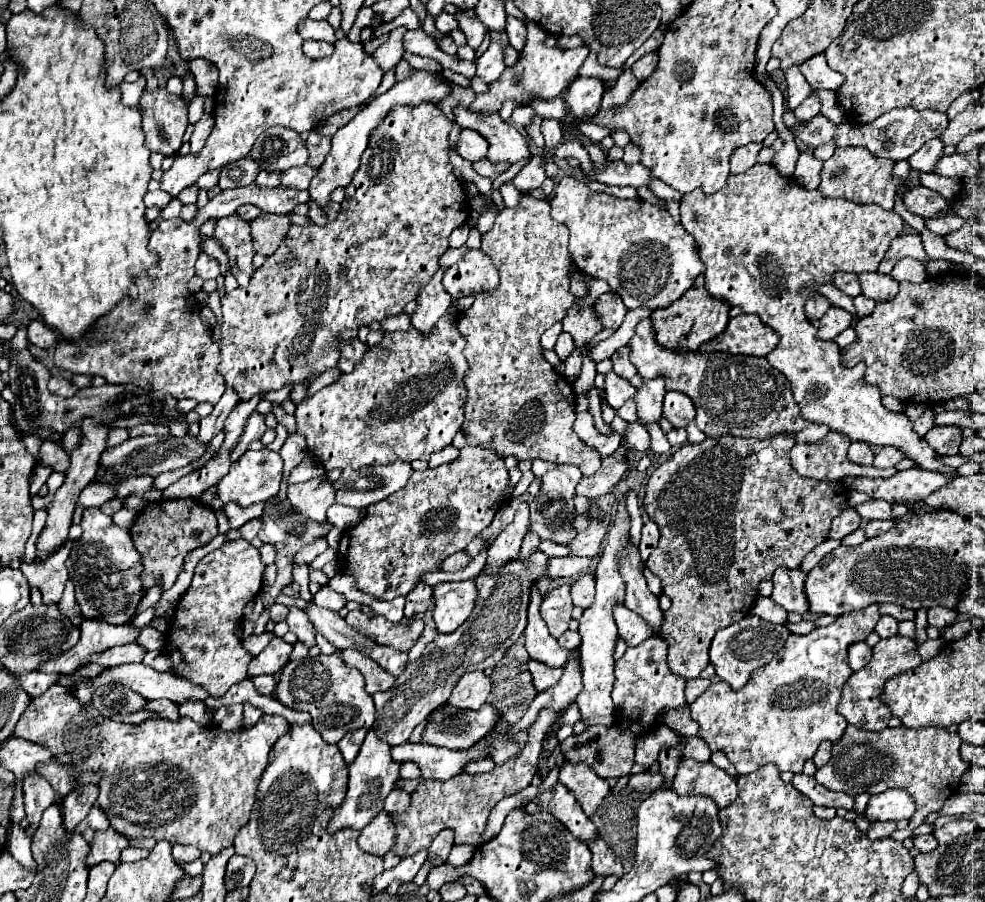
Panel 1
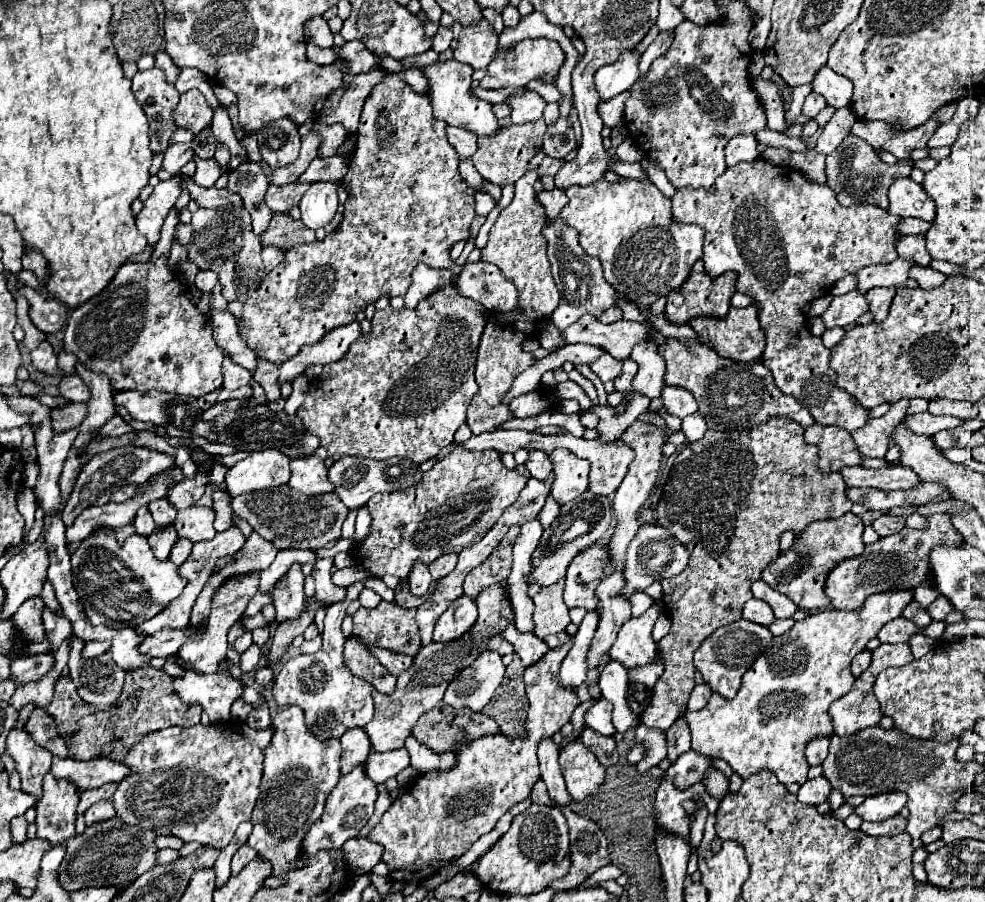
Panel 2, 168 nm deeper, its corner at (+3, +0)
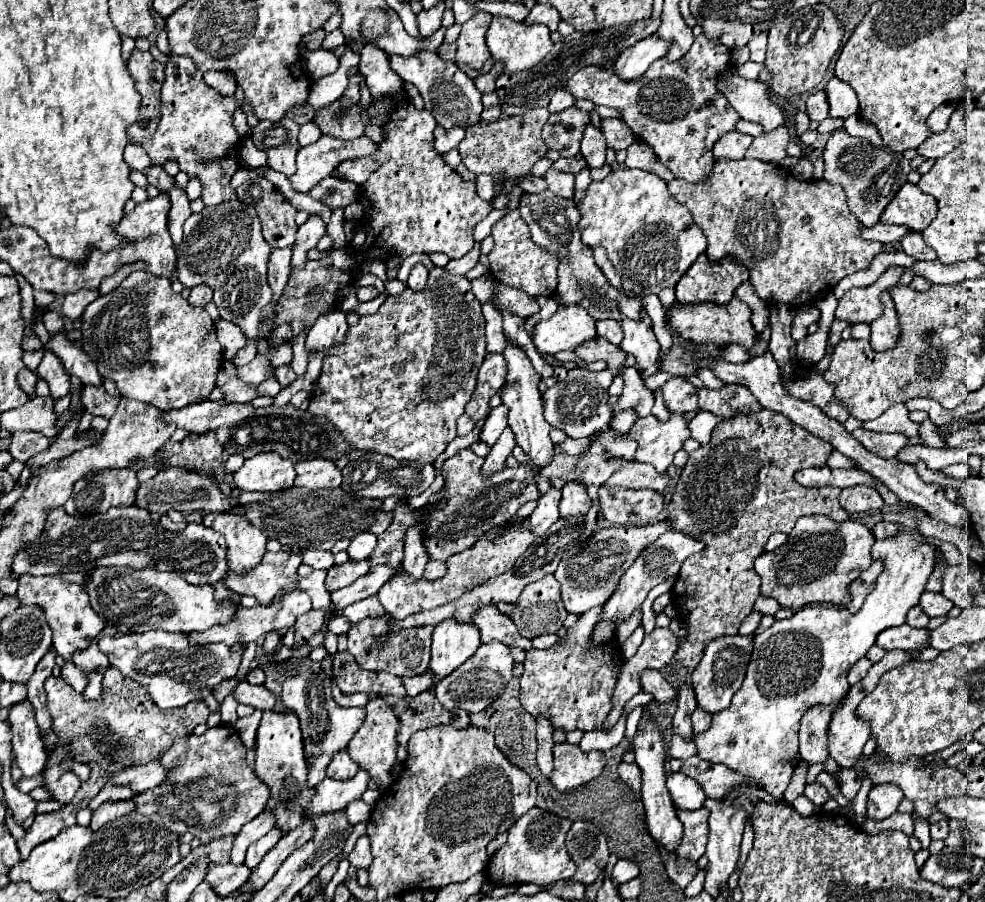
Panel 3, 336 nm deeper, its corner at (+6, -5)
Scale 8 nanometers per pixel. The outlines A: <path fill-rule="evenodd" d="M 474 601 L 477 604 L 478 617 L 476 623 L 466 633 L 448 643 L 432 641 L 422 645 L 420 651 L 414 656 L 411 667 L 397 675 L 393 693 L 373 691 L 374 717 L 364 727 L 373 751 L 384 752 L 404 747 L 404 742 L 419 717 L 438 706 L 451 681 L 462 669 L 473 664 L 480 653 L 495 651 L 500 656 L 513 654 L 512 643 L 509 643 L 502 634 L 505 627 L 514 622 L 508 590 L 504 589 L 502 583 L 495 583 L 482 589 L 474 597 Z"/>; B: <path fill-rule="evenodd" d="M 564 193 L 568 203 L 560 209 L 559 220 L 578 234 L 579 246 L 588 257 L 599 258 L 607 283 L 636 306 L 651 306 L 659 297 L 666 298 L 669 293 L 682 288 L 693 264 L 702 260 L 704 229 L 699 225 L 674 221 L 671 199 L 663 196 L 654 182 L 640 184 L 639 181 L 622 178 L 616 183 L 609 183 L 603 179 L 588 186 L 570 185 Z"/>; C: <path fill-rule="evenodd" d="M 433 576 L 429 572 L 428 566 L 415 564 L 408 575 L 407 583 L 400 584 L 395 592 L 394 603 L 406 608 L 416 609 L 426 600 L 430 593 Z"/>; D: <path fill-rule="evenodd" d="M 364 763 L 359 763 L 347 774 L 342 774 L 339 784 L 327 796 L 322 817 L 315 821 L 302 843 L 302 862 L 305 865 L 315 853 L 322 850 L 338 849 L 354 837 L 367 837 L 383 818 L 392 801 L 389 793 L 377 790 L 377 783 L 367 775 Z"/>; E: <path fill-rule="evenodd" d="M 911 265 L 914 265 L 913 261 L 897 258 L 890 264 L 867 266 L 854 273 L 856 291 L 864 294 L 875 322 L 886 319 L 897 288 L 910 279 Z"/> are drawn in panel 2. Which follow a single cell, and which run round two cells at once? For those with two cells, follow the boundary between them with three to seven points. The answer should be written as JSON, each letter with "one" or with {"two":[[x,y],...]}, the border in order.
{"A":"one","B":"one","C":{"two":[[407,583],[412,596],[420,596],[427,592]]},"D":{"two":[[380,793],[374,800],[372,813],[357,836]]},"E":{"two":[[898,287],[895,285],[872,286],[864,294]]}}

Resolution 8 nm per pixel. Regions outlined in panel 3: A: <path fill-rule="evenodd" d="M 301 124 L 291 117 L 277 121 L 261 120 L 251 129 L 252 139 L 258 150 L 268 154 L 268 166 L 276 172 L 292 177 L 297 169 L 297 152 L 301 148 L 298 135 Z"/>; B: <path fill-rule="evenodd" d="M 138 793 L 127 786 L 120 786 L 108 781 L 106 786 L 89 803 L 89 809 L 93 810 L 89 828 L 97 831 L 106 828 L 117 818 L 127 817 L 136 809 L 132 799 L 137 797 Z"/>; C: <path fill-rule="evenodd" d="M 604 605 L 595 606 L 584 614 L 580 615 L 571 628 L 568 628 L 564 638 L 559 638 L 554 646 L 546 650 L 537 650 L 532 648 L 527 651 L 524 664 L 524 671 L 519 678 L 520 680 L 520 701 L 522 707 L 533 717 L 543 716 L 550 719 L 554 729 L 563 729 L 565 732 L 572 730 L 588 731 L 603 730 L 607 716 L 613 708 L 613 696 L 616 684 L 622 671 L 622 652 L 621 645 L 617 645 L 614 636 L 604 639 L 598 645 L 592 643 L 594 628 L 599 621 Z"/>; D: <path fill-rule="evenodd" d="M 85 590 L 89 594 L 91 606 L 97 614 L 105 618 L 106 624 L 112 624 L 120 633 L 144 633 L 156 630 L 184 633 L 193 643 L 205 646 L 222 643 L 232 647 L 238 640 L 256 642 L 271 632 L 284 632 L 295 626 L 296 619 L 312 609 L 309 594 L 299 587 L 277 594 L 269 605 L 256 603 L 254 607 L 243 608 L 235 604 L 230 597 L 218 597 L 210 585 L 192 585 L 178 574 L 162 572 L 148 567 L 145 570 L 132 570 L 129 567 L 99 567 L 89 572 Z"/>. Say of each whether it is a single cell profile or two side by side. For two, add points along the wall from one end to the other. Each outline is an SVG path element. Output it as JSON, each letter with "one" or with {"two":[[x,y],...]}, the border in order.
{"A":"one","B":{"two":[[131,800],[104,801],[93,811]]},"C":"one","D":{"two":[[239,607],[234,619],[228,624],[212,625],[203,632],[188,632],[186,634]]}}

